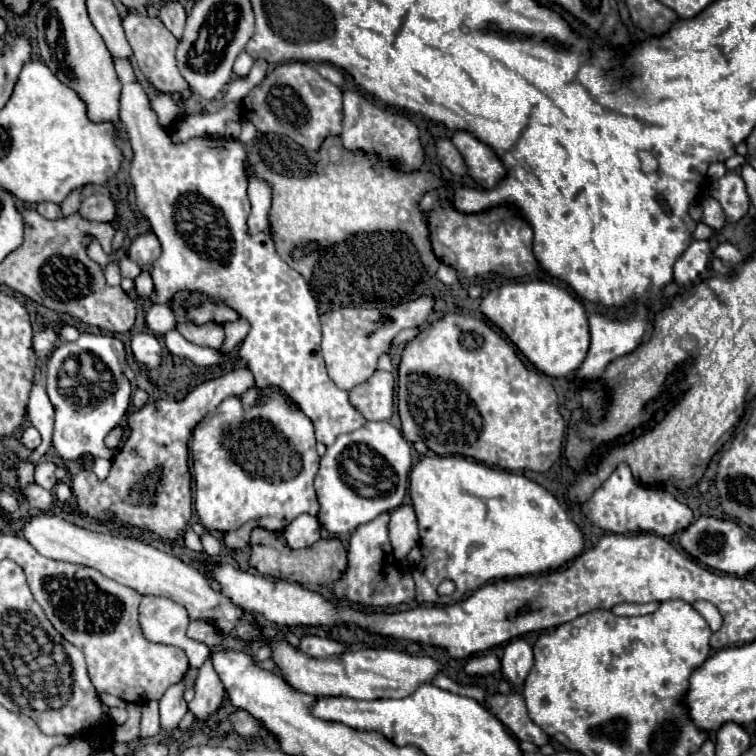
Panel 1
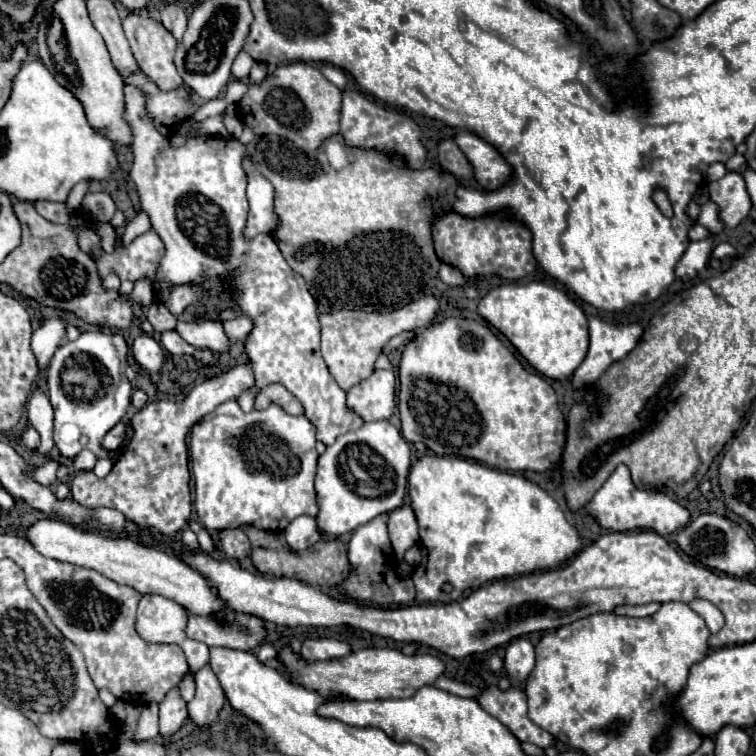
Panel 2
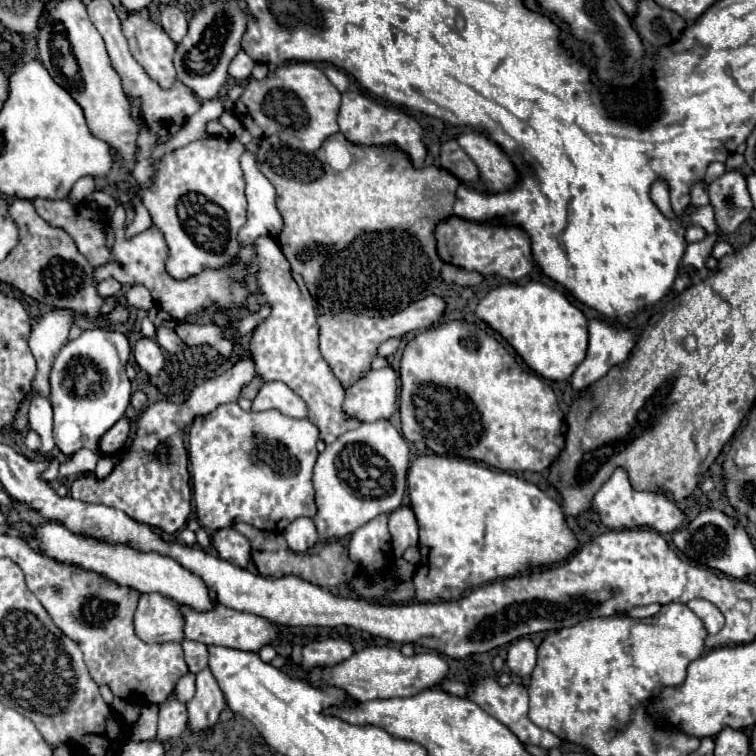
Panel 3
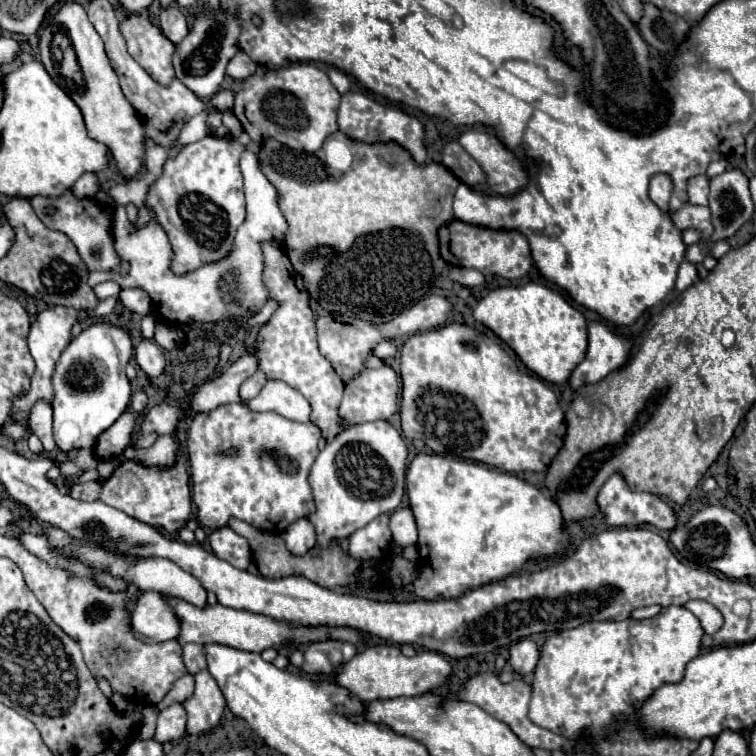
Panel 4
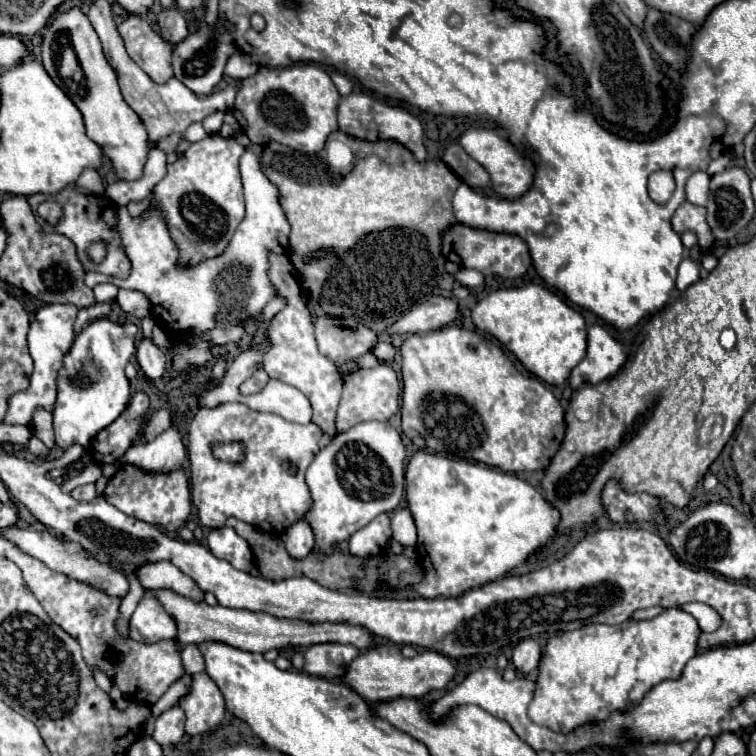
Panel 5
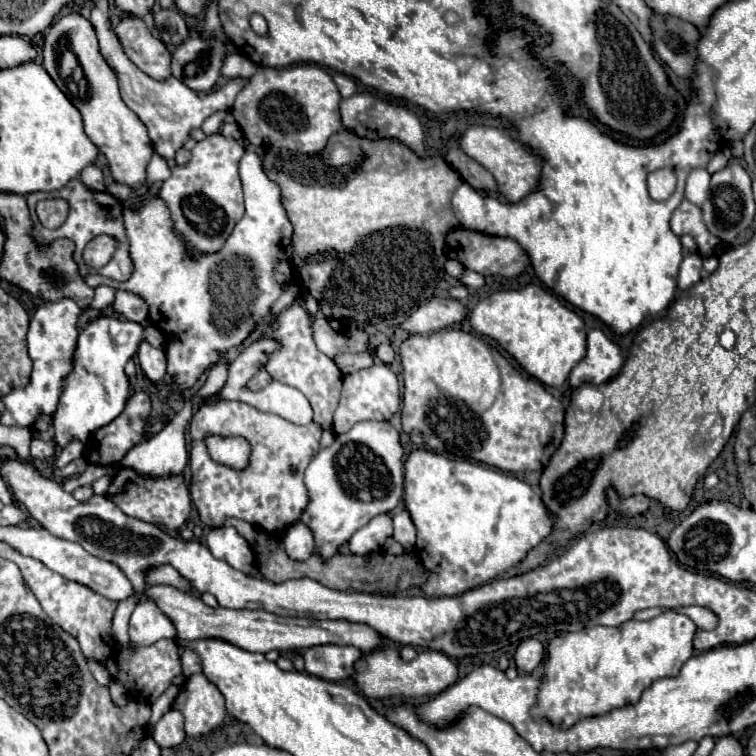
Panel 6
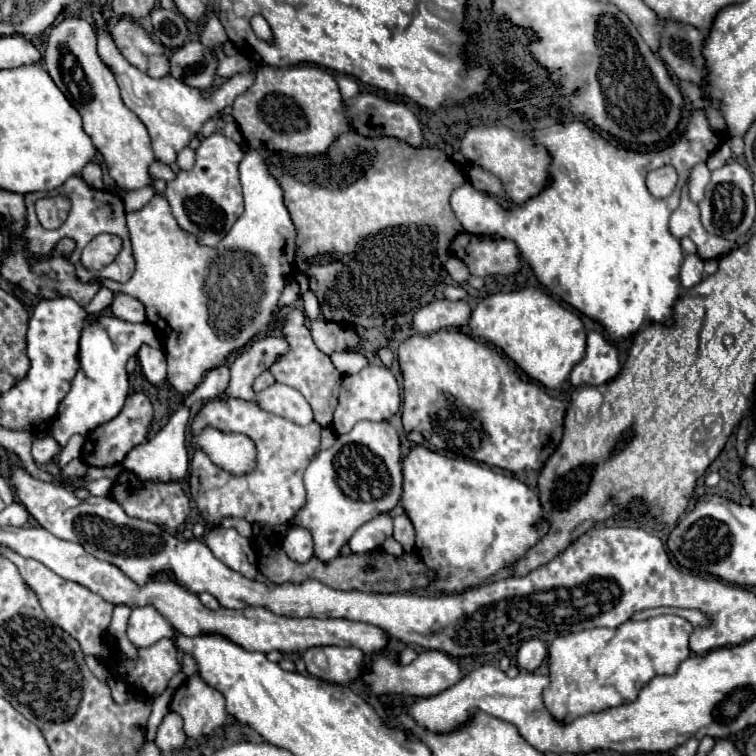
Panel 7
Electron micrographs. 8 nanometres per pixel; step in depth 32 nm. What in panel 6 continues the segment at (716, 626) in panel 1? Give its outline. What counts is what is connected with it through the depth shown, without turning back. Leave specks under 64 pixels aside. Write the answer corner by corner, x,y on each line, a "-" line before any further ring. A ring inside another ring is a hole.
690,606
688,618
702,630
712,630
712,628
716,628
716,622
718,622
716,616
708,608
702,608
702,606

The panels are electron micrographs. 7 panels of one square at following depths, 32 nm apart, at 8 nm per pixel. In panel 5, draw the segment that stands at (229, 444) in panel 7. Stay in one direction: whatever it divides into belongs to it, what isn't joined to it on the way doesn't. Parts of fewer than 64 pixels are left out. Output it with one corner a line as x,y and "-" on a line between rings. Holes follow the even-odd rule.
216,442
212,444
212,454
218,458
218,460
224,460
224,462
242,462
244,460
244,444
240,442

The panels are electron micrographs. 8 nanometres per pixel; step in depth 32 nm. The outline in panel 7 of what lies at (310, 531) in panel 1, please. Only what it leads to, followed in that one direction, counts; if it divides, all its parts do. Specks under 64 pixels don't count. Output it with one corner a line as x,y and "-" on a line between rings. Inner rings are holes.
292,528
290,534
286,536
286,554
294,562
308,562
314,552
312,536
304,528

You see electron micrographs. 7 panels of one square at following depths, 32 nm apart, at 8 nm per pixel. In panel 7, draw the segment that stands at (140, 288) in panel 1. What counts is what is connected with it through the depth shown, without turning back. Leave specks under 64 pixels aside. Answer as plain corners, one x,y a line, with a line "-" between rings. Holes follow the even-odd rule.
118,294
114,298
114,302
110,304
110,310
116,318
122,318
126,322
144,322
146,320
144,306
126,294

